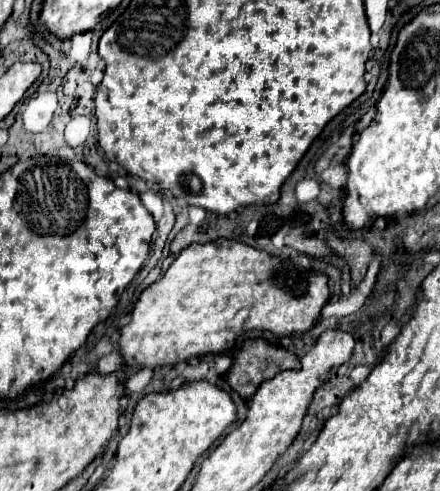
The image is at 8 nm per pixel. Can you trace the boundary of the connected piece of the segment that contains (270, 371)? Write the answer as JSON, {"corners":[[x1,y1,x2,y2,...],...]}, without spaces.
{"corners":[[250,338,250,344,242,346,234,356,234,364,226,378,232,390,242,398,250,398,264,380,274,378,280,370,292,370,298,366,300,360,294,352,272,346,264,338]]}

